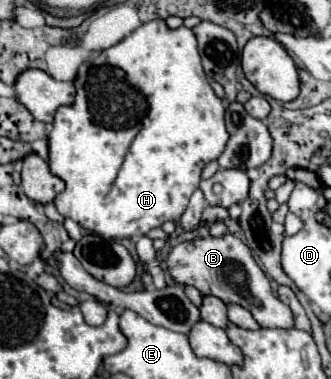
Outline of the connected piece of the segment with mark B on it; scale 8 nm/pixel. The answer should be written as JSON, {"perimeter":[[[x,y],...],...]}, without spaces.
{"perimeter":[[[235,235],[201,237],[175,245],[167,257],[167,267],[173,279],[181,285],[193,285],[205,295],[215,295],[225,303],[239,303],[249,309],[261,327],[293,327],[293,315],[279,297],[273,295],[271,283],[263,269],[255,263],[249,247]]]}

